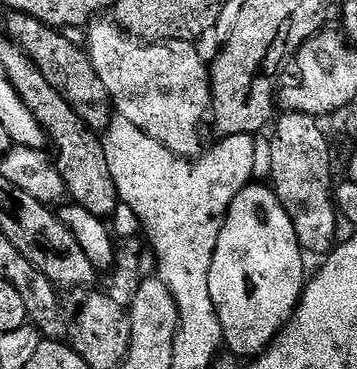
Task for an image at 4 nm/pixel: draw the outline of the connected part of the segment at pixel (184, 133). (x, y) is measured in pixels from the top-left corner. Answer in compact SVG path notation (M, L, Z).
M95 20L86 27L87 42L85 41L85 49L87 51L87 58L93 64L93 68L97 72L97 76L101 76L101 84L105 84L105 88L109 92L113 103L113 110L120 118L129 120L131 124L137 124L137 128L141 128L141 132L145 132L145 136L153 136L153 140L157 140L157 144L165 144L165 148L172 150L174 154L181 158L192 159L196 157L204 149L203 143L203 125L208 125L209 119L212 117L211 113L211 71L208 63L203 63L203 58L194 49L196 48L189 42L153 42L146 43L138 38L132 38L130 34L126 33L122 26L114 20L108 22L99 22L103 20Z

